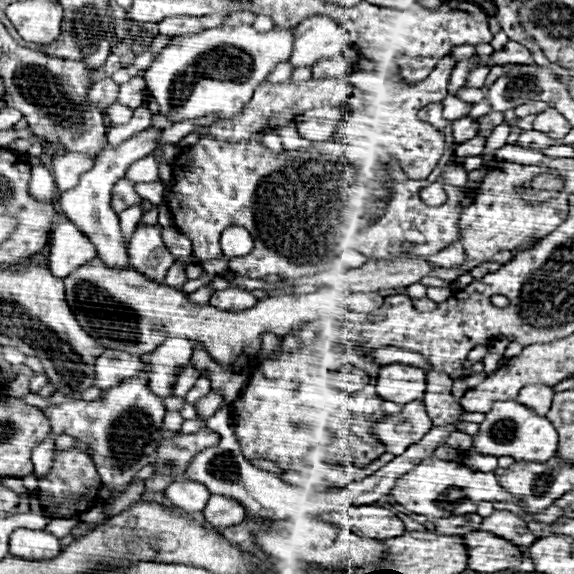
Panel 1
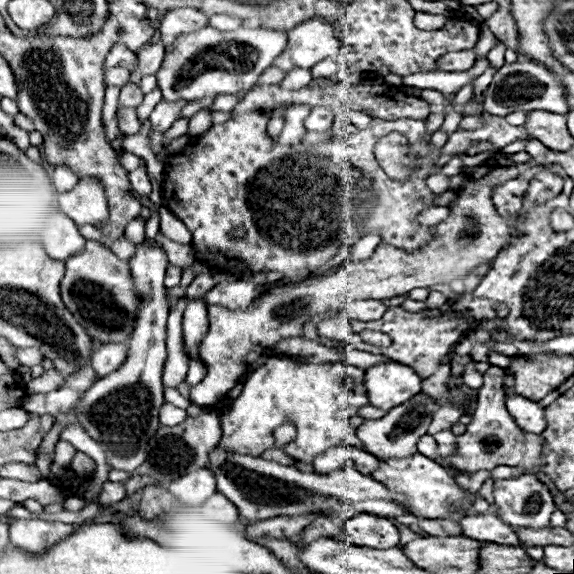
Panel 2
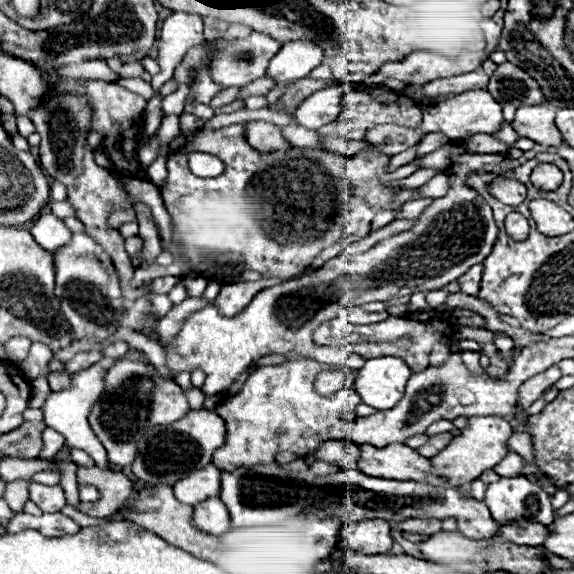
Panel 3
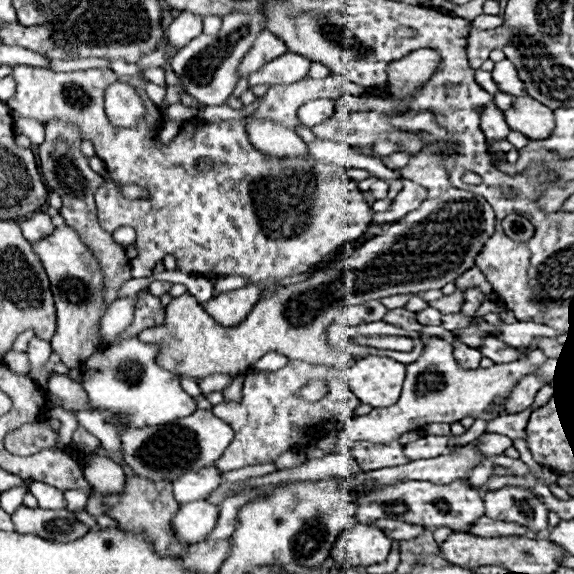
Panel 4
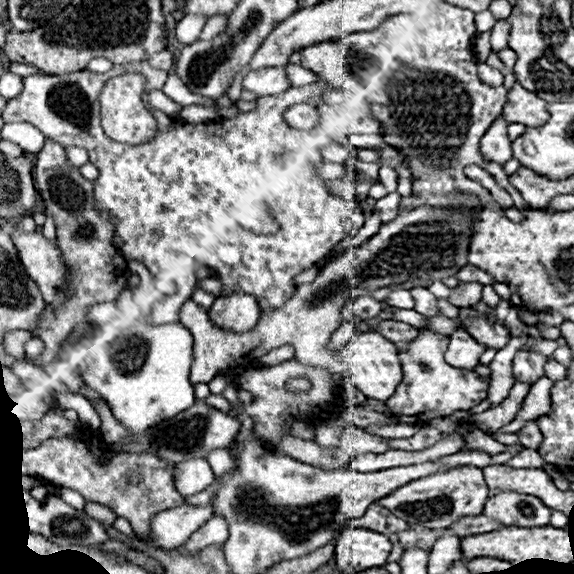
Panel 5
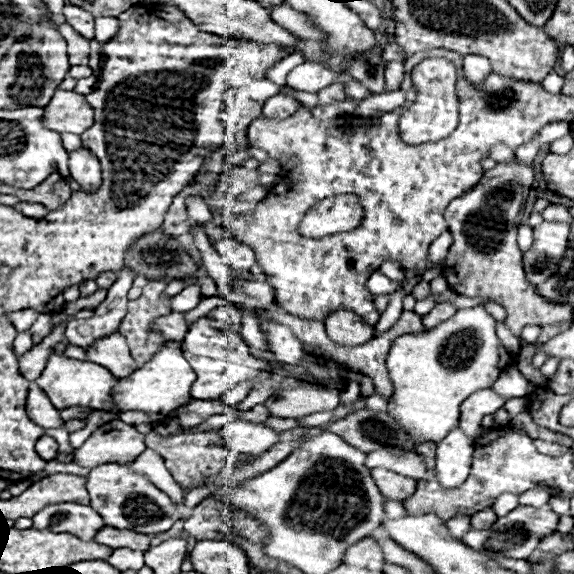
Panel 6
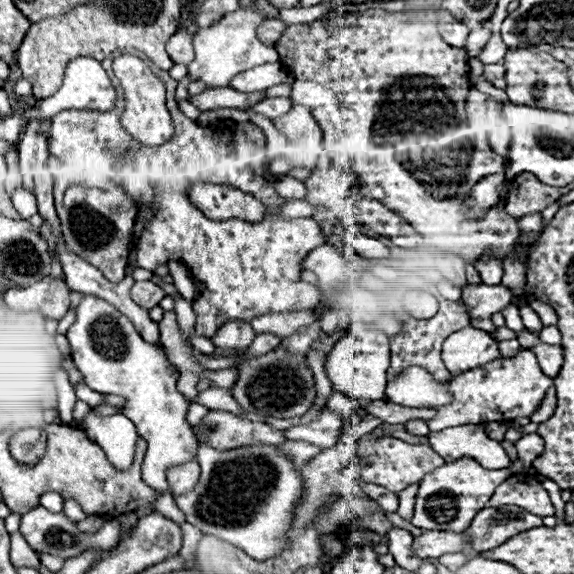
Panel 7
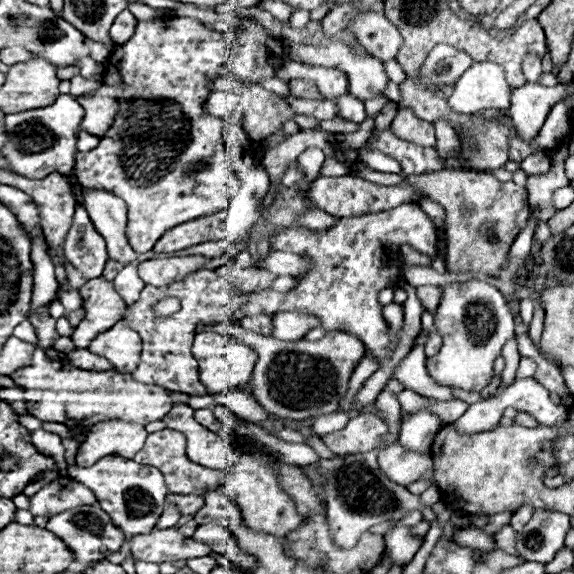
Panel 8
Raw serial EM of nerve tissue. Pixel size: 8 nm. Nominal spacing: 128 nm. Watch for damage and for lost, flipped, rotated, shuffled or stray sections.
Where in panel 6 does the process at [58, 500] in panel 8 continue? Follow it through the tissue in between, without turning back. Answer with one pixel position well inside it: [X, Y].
[60, 488]

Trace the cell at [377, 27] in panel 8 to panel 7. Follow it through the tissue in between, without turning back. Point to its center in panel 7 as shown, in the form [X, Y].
[180, 48]

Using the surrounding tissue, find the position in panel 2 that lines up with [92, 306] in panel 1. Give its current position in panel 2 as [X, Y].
[94, 299]

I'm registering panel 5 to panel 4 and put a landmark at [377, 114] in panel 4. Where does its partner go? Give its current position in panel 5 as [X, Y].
[381, 108]

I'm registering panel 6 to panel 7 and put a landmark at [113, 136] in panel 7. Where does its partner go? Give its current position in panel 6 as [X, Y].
[454, 136]

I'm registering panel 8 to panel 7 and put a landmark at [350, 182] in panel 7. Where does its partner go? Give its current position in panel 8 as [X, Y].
[229, 182]

